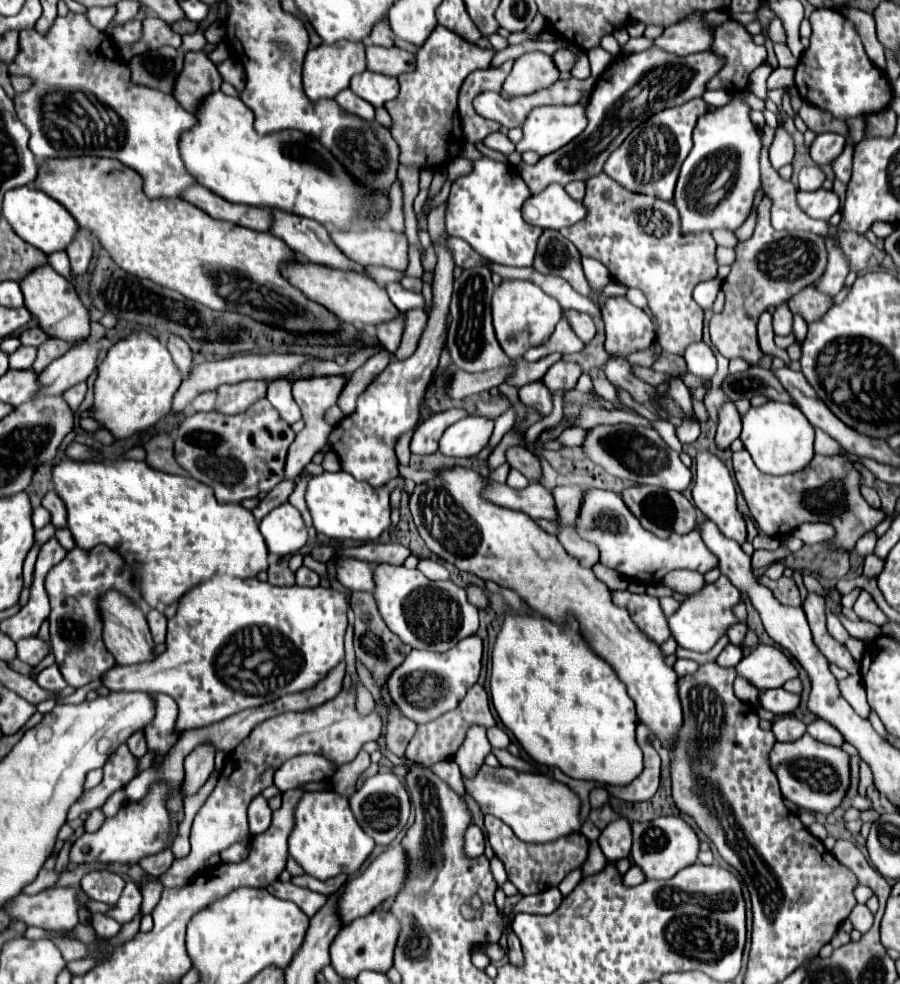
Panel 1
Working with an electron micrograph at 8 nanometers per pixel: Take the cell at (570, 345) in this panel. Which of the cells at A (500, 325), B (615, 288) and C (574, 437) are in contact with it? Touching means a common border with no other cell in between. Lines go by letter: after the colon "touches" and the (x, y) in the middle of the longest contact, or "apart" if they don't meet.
A: touches (544, 340)
B: apart
C: apart

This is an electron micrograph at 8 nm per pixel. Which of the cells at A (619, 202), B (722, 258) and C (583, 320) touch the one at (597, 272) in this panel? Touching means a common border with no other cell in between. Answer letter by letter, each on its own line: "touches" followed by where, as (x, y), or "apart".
A: touches (601, 264)
B: apart
C: apart

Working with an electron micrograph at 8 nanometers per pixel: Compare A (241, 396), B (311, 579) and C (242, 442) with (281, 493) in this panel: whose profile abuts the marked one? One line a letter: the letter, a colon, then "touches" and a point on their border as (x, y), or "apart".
A: apart
B: apart
C: touches (275, 485)

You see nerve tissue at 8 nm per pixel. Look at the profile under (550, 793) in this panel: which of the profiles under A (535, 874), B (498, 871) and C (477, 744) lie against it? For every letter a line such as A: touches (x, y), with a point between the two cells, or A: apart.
A: touches (524, 840)
B: apart
C: touches (475, 773)

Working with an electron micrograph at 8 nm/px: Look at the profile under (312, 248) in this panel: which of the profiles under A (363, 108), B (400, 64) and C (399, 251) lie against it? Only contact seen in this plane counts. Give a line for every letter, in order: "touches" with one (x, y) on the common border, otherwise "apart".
A: apart
B: apart
C: touches (341, 250)

